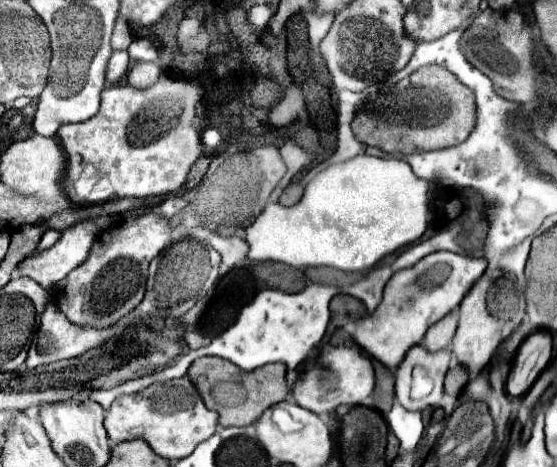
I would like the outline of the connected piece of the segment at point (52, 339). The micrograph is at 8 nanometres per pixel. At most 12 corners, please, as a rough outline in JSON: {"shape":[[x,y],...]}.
{"shape":[[43,313],[27,369],[73,359],[105,343],[105,329]]}

